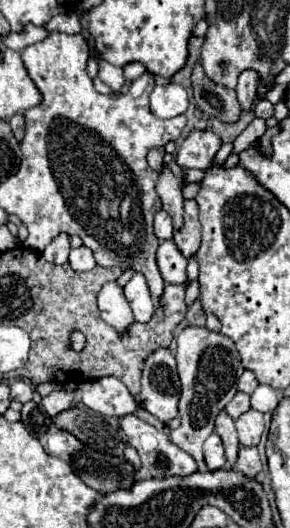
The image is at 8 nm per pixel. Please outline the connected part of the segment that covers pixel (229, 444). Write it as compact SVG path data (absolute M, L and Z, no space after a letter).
M221 411L217 421L215 421L215 433L223 439L225 457L227 457L227 469L235 469L237 453L239 453L239 439L237 439L235 423L233 423L233 419L225 411Z

